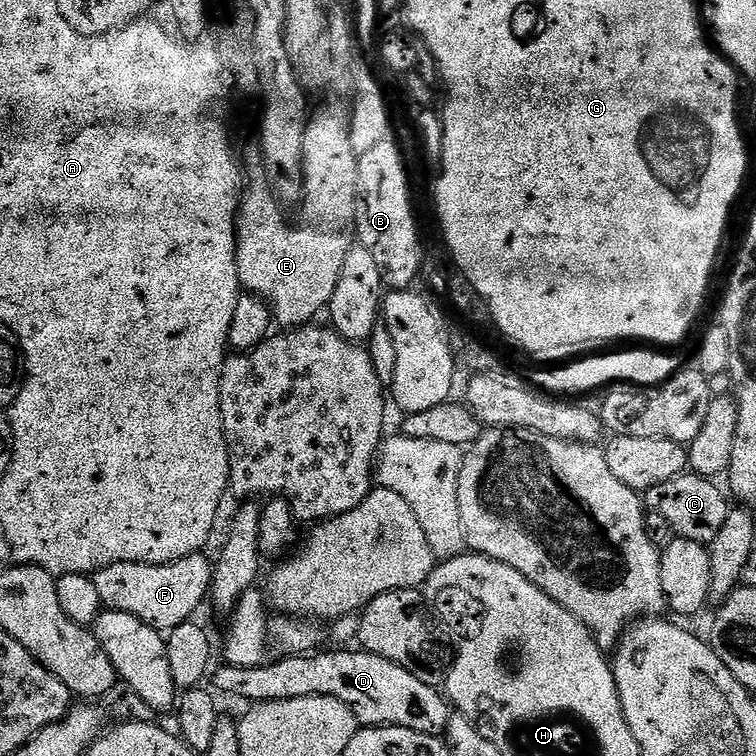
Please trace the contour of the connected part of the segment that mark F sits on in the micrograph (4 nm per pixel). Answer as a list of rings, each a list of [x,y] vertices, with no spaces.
[[[204,554],[187,556],[172,564],[114,562],[97,568],[92,581],[98,586],[98,598],[102,598],[107,611],[134,614],[134,618],[152,628],[171,630],[189,623],[200,603],[209,599],[213,567],[213,561],[207,560]]]

